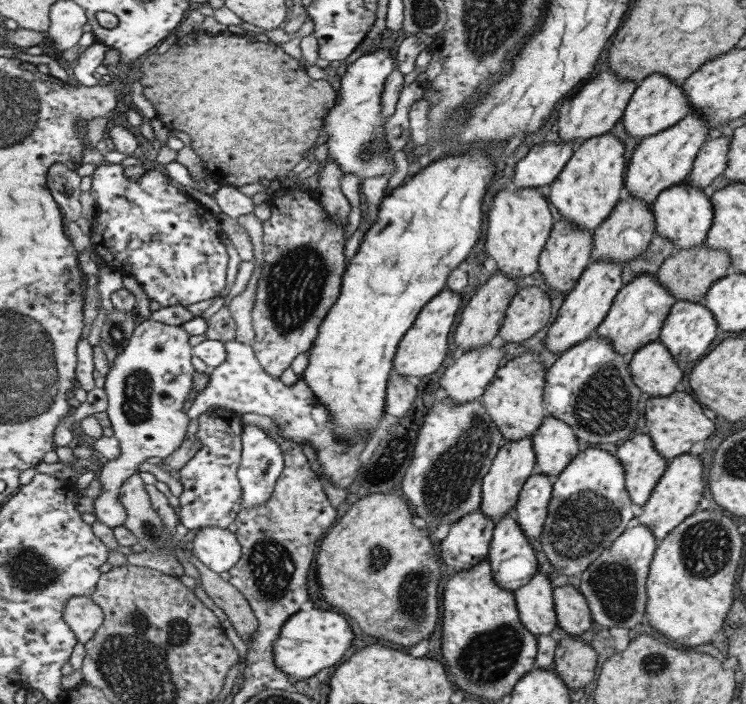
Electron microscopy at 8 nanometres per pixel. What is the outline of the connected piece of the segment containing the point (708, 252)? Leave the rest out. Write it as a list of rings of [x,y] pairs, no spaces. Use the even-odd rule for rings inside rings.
[[[702,243],[689,249],[675,249],[674,253],[659,265],[653,275],[677,301],[700,303],[707,289],[728,272],[730,272],[729,255],[724,250],[713,250]]]

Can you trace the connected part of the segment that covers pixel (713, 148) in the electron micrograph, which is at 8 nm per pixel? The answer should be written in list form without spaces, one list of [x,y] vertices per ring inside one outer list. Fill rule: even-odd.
[[[712,135],[697,151],[693,159],[693,168],[685,179],[685,183],[696,188],[709,186],[714,178],[723,174],[726,166],[726,152],[728,150],[728,136]]]

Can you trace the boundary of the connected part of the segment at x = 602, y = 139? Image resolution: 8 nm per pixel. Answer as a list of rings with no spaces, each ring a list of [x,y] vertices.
[[[608,132],[582,141],[555,181],[549,184],[547,199],[555,216],[572,222],[576,228],[593,230],[599,226],[623,195],[625,165],[623,145]]]

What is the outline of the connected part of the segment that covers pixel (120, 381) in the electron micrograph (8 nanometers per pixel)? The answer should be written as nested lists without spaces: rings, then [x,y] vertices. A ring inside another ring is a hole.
[[[146,319],[134,327],[126,345],[114,356],[104,376],[102,389],[107,403],[104,411],[117,439],[120,455],[100,465],[96,480],[101,492],[93,499],[92,515],[108,528],[125,524],[125,509],[118,501],[118,490],[123,482],[138,472],[137,466],[146,458],[157,456],[164,459],[185,440],[189,420],[183,412],[183,404],[192,391],[194,371],[189,361],[193,354],[188,336],[180,326]]]

